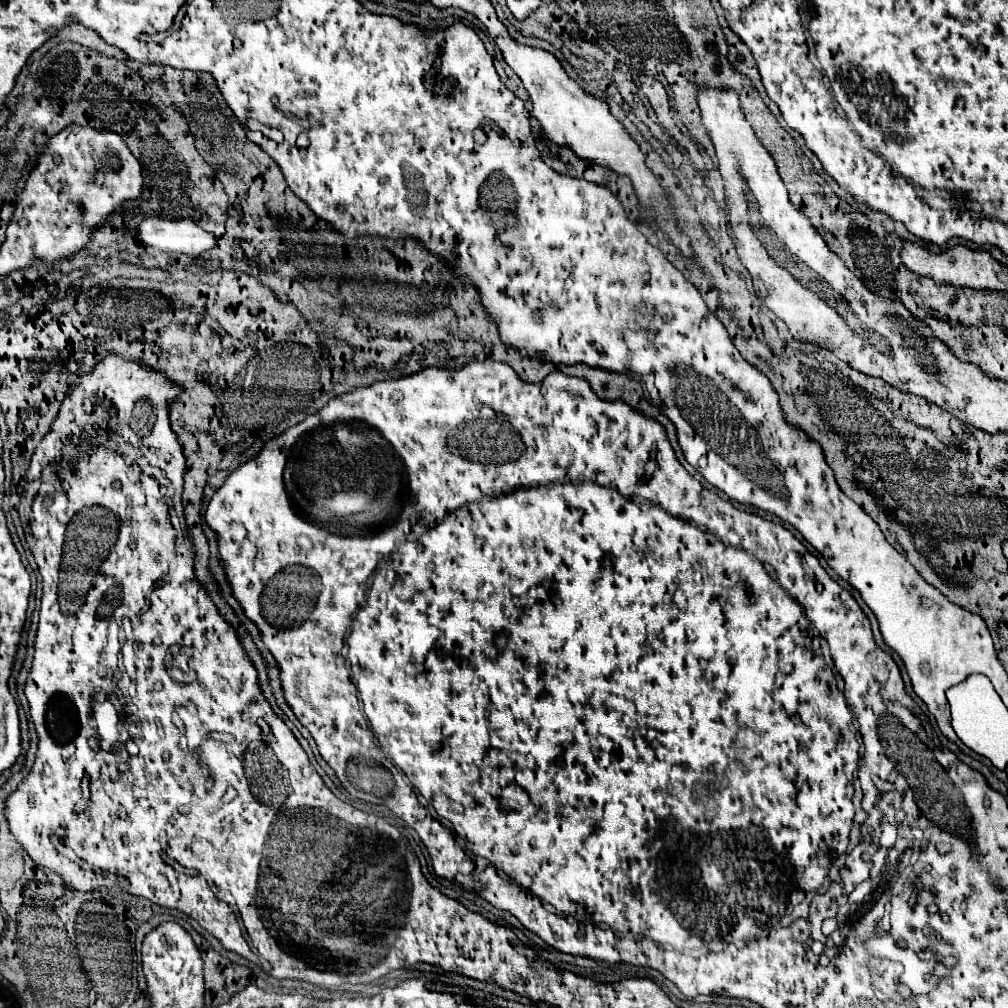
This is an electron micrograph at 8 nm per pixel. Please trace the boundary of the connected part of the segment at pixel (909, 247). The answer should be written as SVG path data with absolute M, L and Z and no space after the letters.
M901 241L901 261L913 273L933 277L937 283L951 283L955 287L1003 291L1003 287L999 287L999 283L995 283L995 263L997 261L993 259L993 255L989 251L981 251L981 249L975 251L965 245L955 245L941 253L933 253L913 241Z

